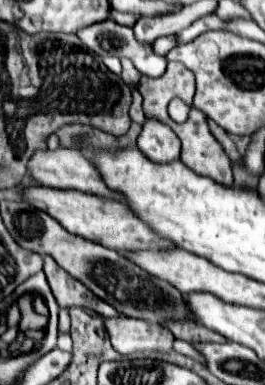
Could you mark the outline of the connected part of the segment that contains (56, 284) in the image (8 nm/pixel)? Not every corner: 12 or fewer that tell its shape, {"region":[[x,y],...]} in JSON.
{"region":[[48,256],[44,274],[60,308],[80,306],[106,316],[118,310],[96,298]]}

